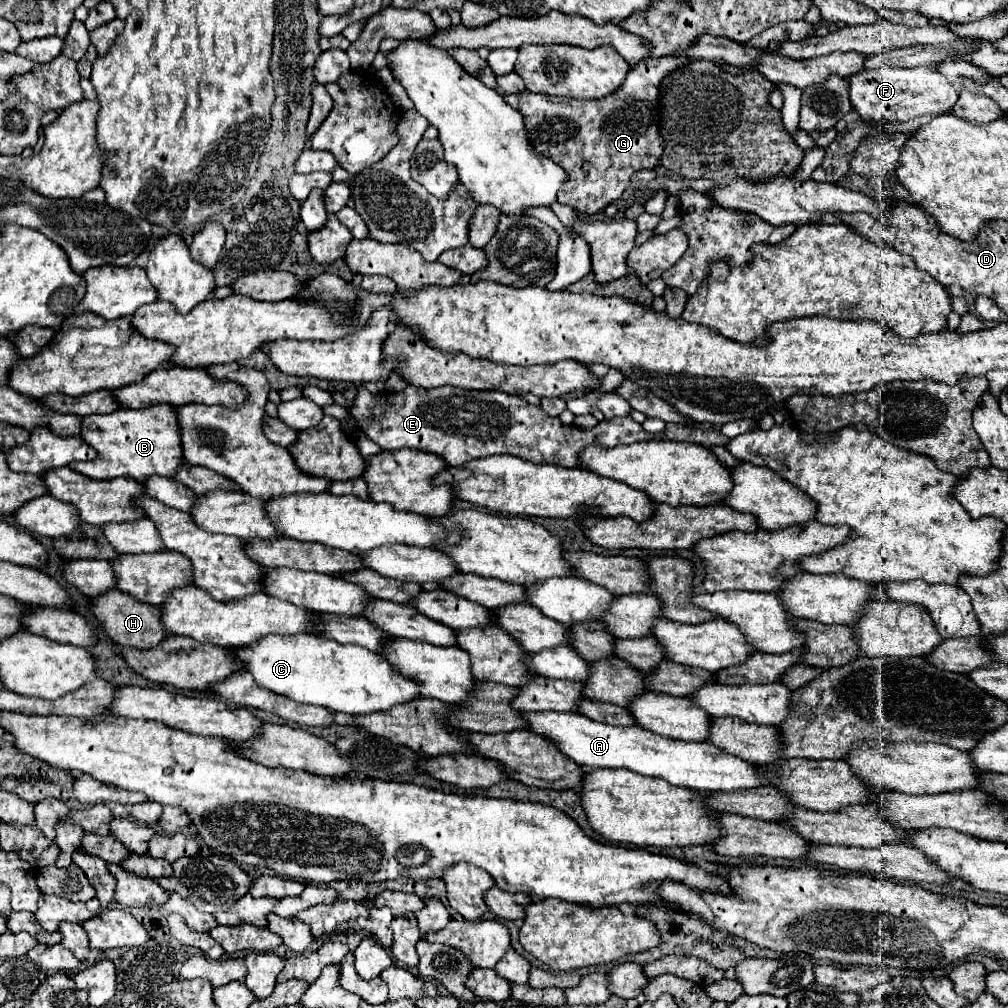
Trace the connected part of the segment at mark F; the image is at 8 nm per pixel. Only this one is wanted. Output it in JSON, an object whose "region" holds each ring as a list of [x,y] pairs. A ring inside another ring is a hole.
{"region":[[[878,67],[878,69],[856,73],[850,79],[850,101],[852,101],[854,109],[862,117],[868,117],[878,123],[882,123],[882,121],[908,121],[908,119],[914,119],[920,115],[948,113],[956,105],[956,99],[958,99],[956,85],[948,83],[944,79],[944,75],[940,75],[932,67]]]}

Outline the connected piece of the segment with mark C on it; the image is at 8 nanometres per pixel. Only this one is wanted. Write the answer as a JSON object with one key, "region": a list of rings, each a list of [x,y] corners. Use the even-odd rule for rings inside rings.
{"region":[[[266,635],[250,647],[236,649],[234,655],[246,663],[246,669],[260,687],[292,701],[320,705],[332,711],[368,715],[372,711],[390,711],[400,703],[420,697],[420,683],[392,669],[380,653],[360,645],[340,645],[320,635]]]}

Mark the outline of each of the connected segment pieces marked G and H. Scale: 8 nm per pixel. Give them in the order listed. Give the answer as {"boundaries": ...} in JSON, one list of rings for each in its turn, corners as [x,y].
{"boundaries":[[[[676,55],[638,61],[630,67],[618,91],[596,101],[562,99],[560,103],[550,95],[532,91],[504,95],[504,101],[522,113],[532,145],[566,169],[568,183],[558,193],[560,203],[570,205],[578,213],[602,211],[624,195],[634,173],[654,169],[660,163],[664,141],[658,133],[656,117],[658,87],[664,75],[690,61]]],[[[112,589],[112,591],[96,597],[94,605],[92,605],[92,613],[96,615],[98,621],[104,623],[104,629],[110,635],[110,639],[124,647],[132,645],[138,649],[150,649],[150,647],[156,647],[168,635],[168,631],[162,623],[160,607],[138,601],[138,599],[130,599],[130,595],[120,589]]]]}

